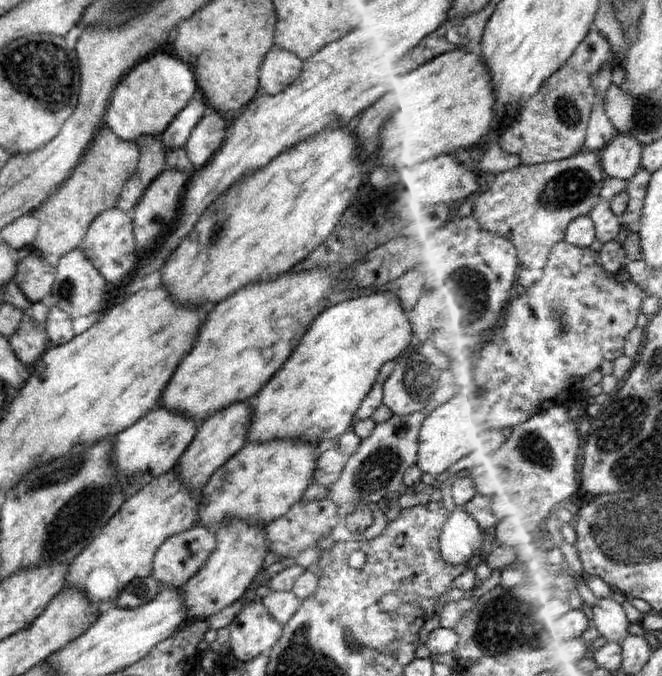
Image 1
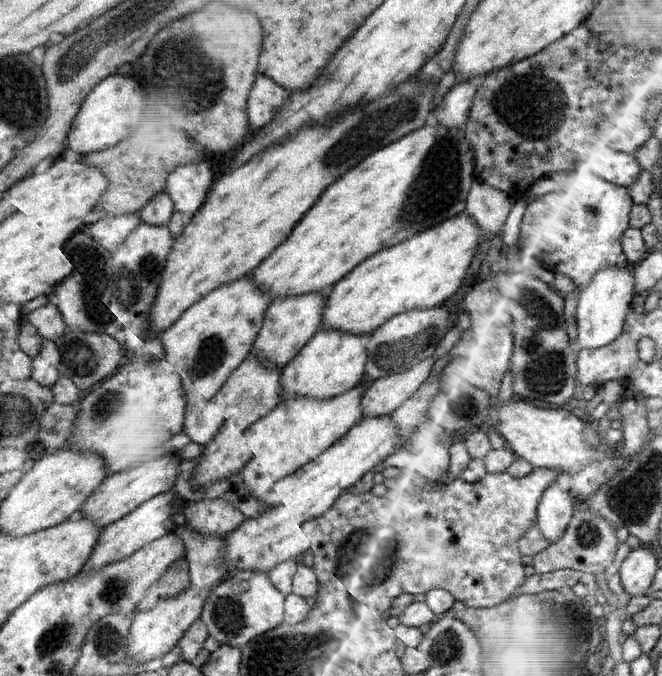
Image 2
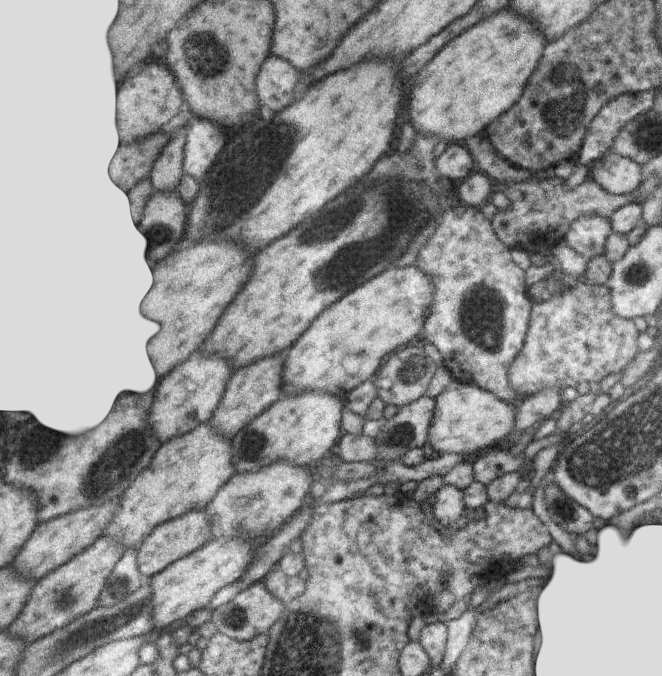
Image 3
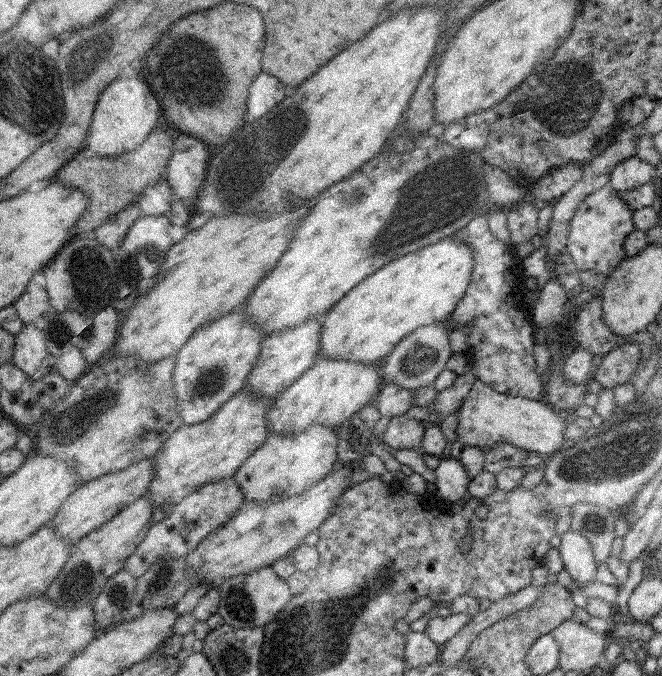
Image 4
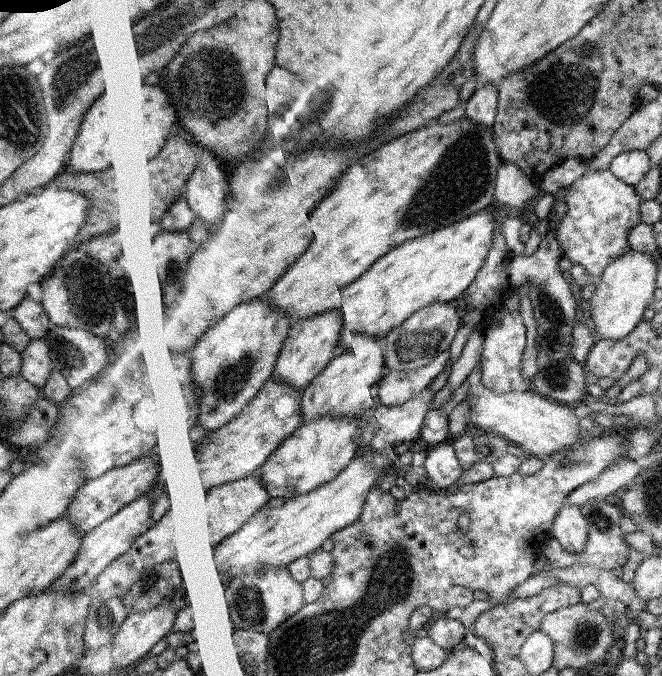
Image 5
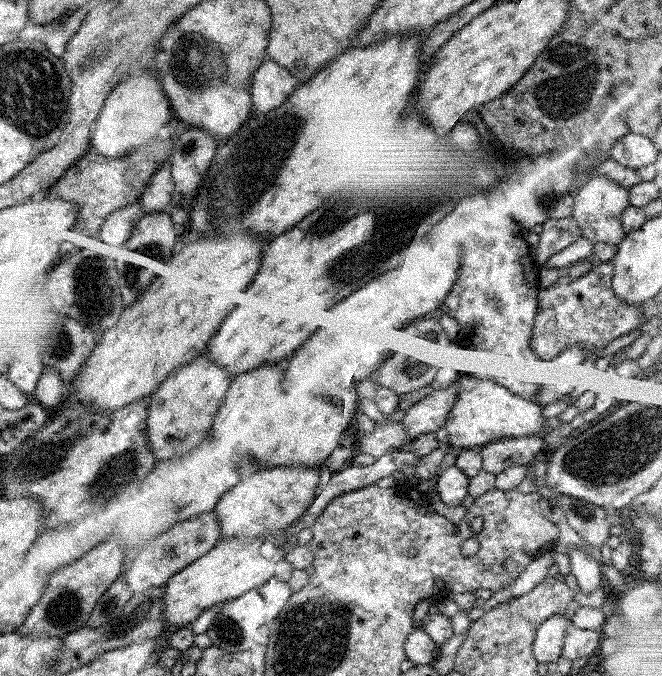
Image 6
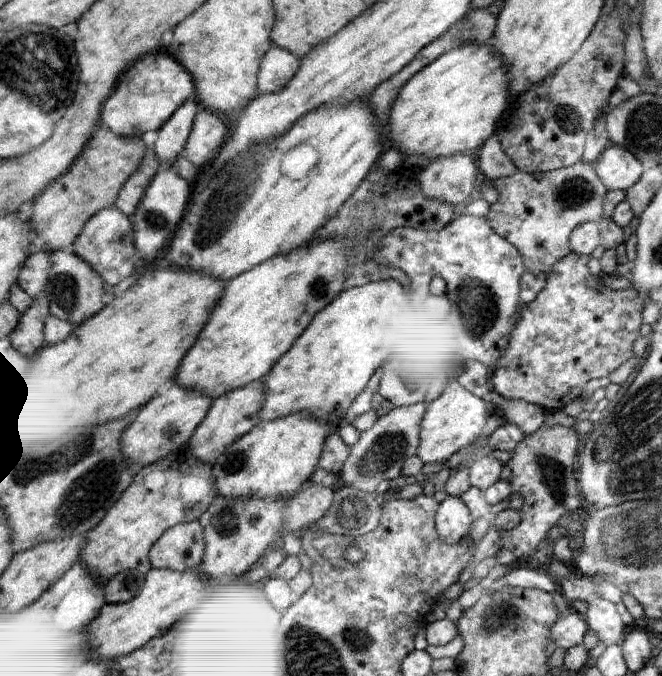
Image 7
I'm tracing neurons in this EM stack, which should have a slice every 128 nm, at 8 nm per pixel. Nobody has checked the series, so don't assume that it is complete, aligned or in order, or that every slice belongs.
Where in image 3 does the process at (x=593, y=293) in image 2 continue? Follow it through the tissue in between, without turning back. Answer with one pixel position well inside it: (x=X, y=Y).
(x=638, y=284)

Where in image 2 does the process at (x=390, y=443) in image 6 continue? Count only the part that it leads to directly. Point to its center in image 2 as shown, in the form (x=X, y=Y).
(x=414, y=411)

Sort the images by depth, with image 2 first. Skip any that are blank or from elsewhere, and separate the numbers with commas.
2, 5, 4, 6, 3, 7, 1

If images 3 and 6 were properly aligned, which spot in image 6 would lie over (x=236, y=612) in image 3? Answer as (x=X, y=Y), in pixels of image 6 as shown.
(x=232, y=628)

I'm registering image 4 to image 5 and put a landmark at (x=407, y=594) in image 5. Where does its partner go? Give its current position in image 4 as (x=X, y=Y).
(x=399, y=587)

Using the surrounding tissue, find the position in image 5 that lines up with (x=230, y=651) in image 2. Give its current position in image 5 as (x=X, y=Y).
(x=250, y=636)

